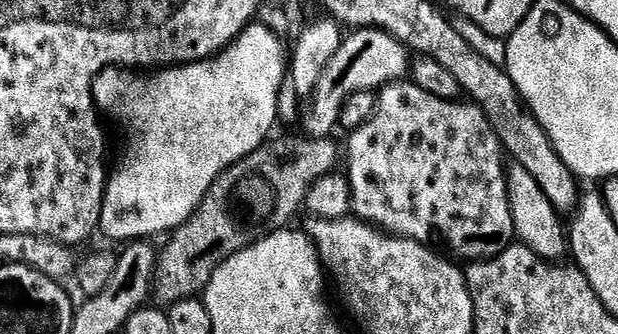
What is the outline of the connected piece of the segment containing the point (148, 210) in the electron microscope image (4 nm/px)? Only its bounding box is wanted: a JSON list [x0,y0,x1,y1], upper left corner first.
[93,22,289,242]

